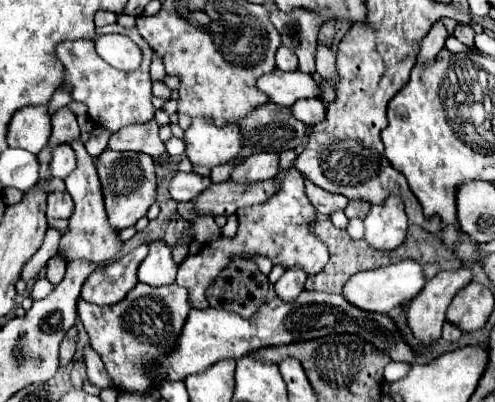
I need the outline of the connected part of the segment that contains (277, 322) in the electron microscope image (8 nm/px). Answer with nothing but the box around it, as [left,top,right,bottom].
[151,290,415,382]

